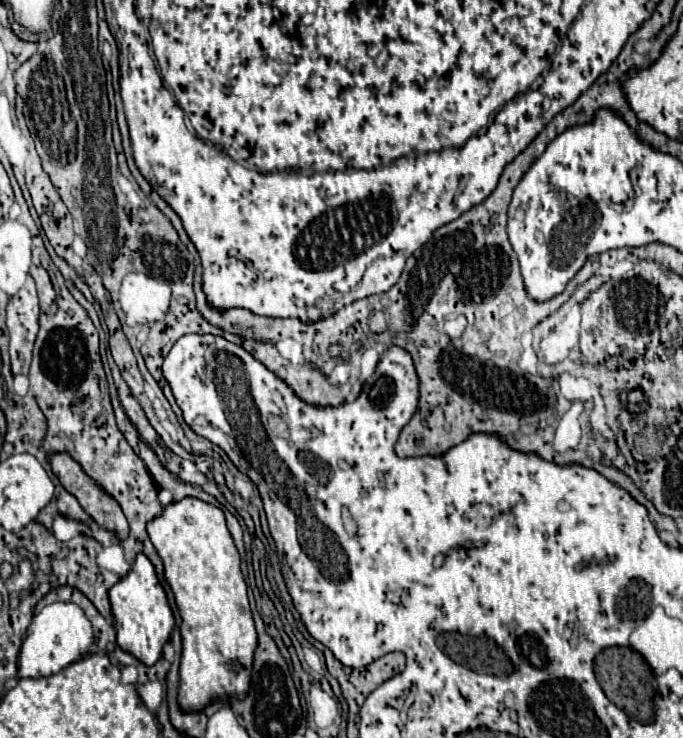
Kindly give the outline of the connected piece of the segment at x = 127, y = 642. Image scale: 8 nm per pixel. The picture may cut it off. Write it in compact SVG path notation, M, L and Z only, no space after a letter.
M140 553L130 573L110 589L110 605L114 615L114 629L118 635L118 647L134 655L144 665L154 665L162 657L162 647L170 639L170 633L174 629L174 617L166 593L146 555Z

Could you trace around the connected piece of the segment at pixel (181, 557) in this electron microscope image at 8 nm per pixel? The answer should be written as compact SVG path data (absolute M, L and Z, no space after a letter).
M188 497L164 507L162 515L148 523L148 535L164 563L164 577L182 617L180 709L196 713L212 701L244 697L256 651L256 627L240 571L240 553L226 527L224 513Z

